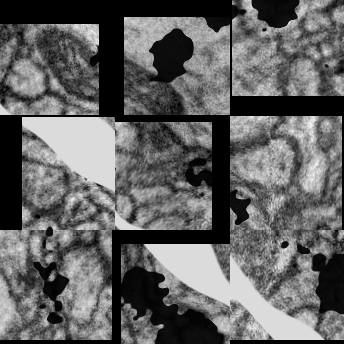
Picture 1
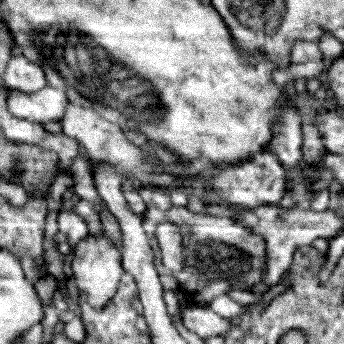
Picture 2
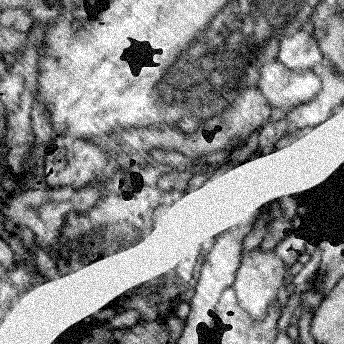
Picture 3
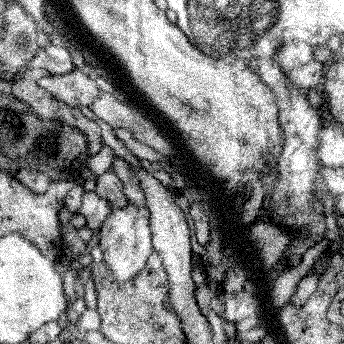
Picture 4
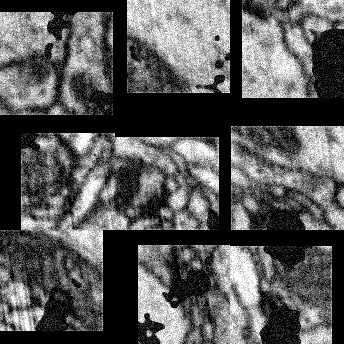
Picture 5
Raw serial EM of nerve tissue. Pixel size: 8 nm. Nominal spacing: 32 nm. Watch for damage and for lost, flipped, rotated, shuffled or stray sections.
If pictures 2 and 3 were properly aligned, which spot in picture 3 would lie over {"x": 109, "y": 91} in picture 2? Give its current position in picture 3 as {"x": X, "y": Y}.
{"x": 214, "y": 65}

